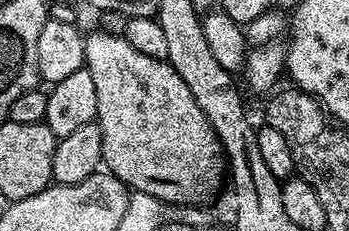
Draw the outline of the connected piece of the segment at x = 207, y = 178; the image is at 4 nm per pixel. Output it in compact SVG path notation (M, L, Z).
M101 30L89 31L85 35L84 45L84 67L90 70L90 78L94 78L94 90L98 90L95 123L102 130L103 167L133 192L142 191L167 204L207 205L207 200L219 190L220 183L225 183L226 157L216 131L210 122L206 122L206 114L198 110L198 102L194 102L194 94L190 94L186 82L178 78L171 64L146 58L146 54L134 50L134 46L130 46L123 35Z

